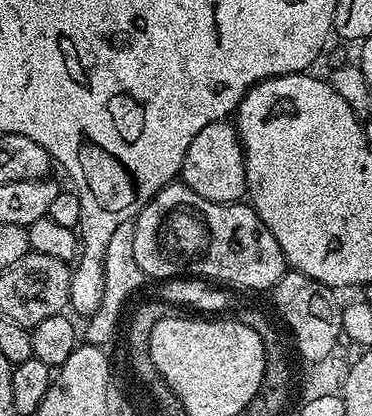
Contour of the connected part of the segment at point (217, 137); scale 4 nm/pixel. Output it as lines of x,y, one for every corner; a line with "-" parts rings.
223,120
208,124
208,128
200,128
196,140
188,144
188,152
184,156
180,178
184,185
192,188
192,192
204,196
204,200
227,204
241,203
247,197
248,191
246,188
246,153
242,151
237,125

